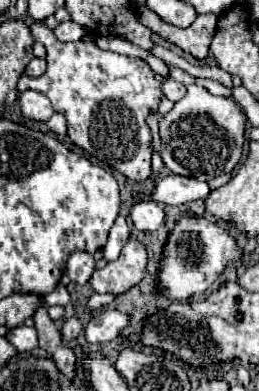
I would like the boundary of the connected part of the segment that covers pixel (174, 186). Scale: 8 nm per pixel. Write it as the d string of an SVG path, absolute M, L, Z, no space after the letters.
M167 175L157 179L157 185L149 197L141 199L153 199L161 203L171 203L171 205L185 205L189 201L205 199L211 193L209 185L205 181L197 181L193 177L181 177L181 175Z

